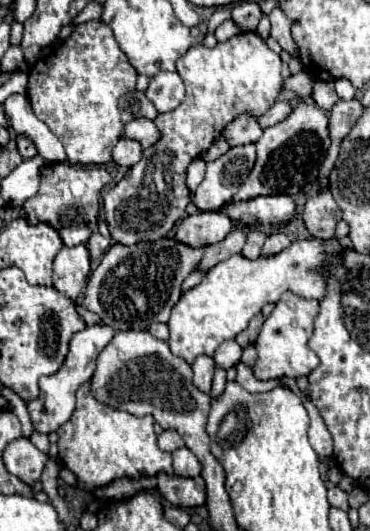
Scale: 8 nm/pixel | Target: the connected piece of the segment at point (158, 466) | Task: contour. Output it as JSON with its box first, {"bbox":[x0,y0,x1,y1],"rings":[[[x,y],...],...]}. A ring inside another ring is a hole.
{"bbox":[58,380,172,490],"rings":[[[90,380],[76,392],[76,410],[72,418],[58,428],[60,460],[78,478],[78,488],[94,490],[110,484],[122,476],[156,476],[158,472],[172,474],[172,454],[164,452],[156,444],[154,418],[134,416],[116,408],[110,408],[96,400],[90,392]]]}

